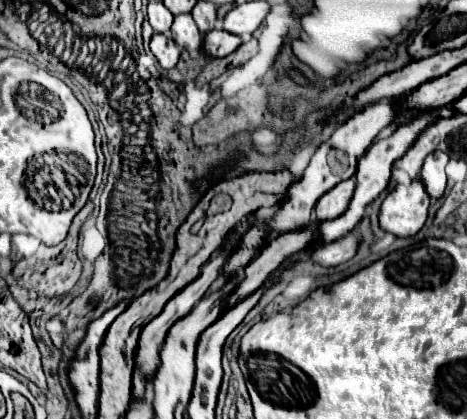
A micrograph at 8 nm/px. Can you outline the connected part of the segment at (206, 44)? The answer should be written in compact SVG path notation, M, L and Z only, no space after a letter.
M210 30L208 34L204 34L202 40L202 52L210 58L224 58L230 52L234 52L240 46L240 38L236 34L228 34L226 30Z

